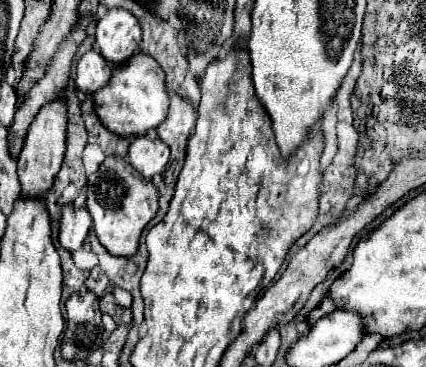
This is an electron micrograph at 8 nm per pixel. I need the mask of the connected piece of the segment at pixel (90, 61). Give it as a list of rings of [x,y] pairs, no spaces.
[[[89,50],[77,64],[75,84],[85,96],[93,96],[99,88],[107,86],[109,76],[111,76],[111,66],[107,64],[107,60],[95,50]]]

